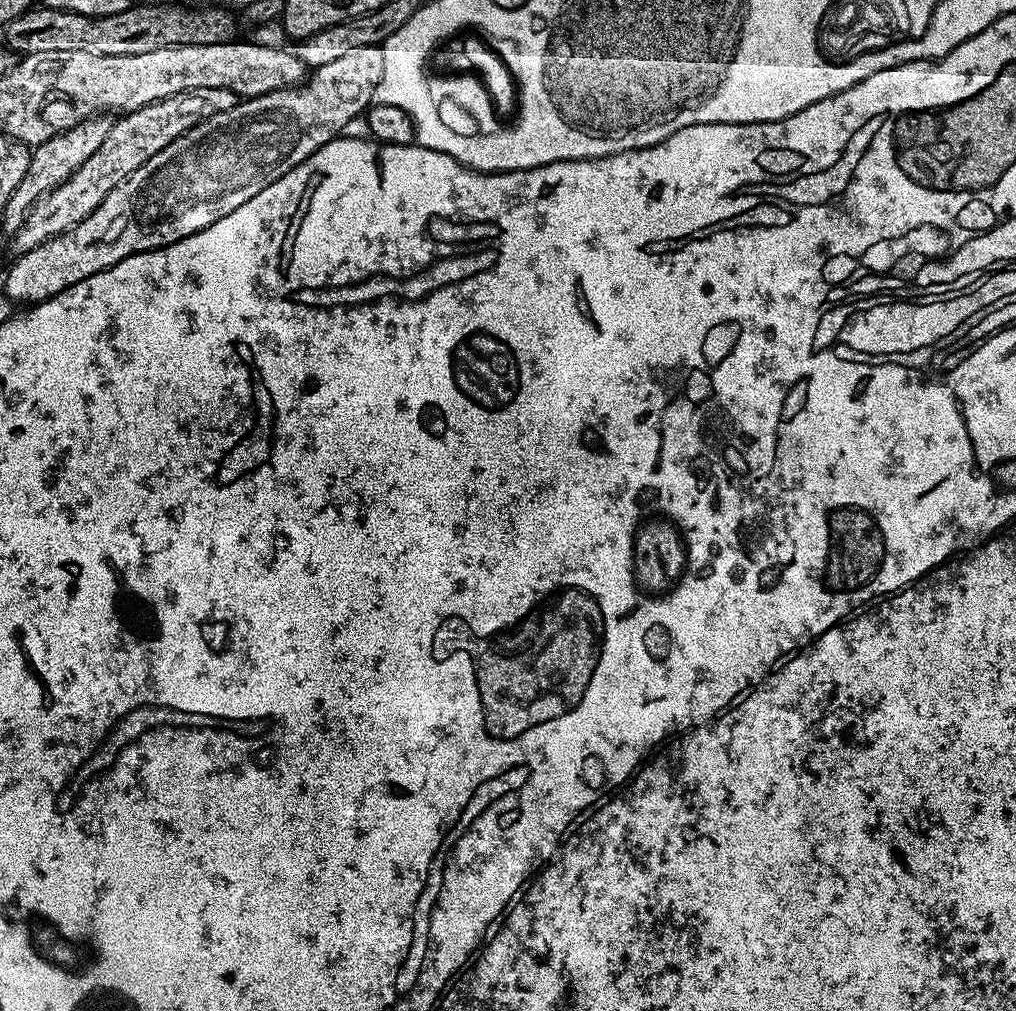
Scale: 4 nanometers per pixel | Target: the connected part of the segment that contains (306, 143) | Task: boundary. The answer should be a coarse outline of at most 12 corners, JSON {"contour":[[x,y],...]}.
{"contour":[[384,50],[193,124],[15,257],[31,306],[278,182],[373,103]]}

